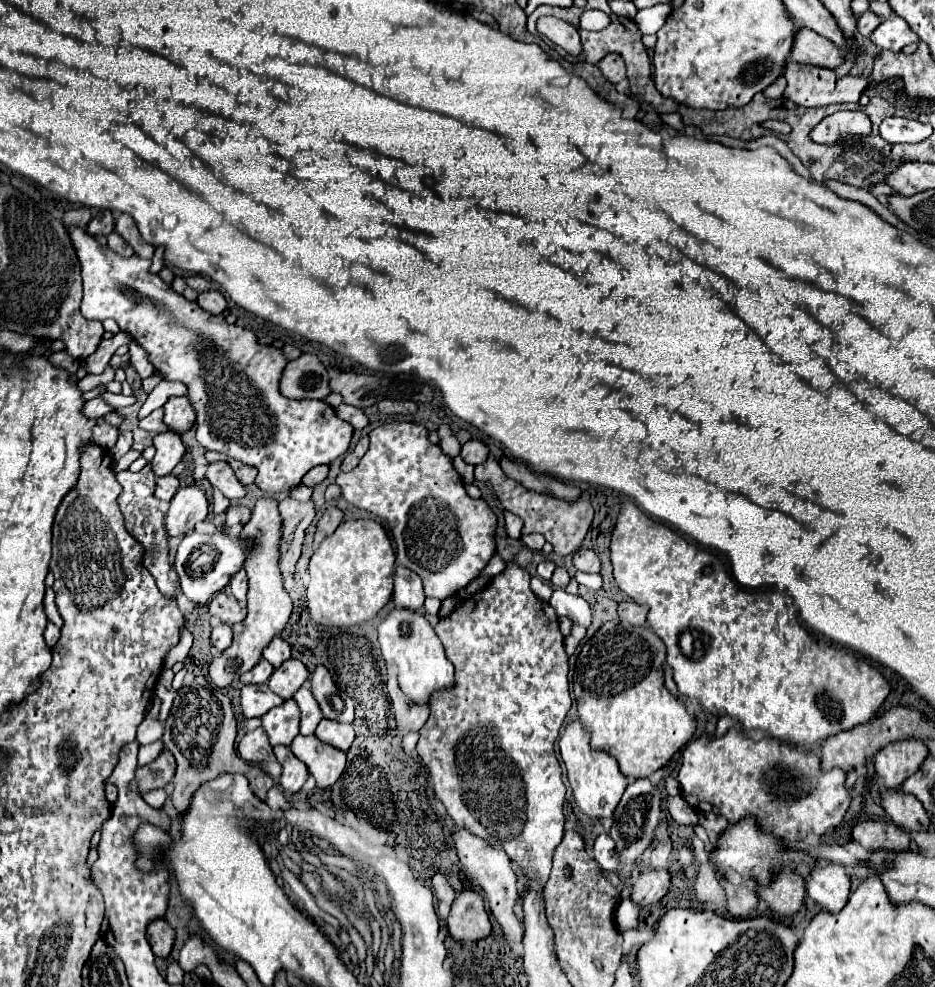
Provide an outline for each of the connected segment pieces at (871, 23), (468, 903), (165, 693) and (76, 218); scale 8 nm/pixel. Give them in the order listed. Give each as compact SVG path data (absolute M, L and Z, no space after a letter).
M863 12L859 18L857 18L857 30L859 34L863 36L869 36L871 30L875 30L879 26L879 18L873 14L873 12Z
M463 890L451 906L447 928L455 940L481 940L489 936L491 922L483 898L473 890Z
M157 682L155 692L157 692L157 696L161 698L161 708L163 708L161 714L159 714L159 720L165 720L167 714L169 714L169 710L171 710L171 704L173 704L173 694L163 686L163 682Z
M73 208L73 210L65 212L65 216L63 216L65 226L79 226L79 228L85 228L89 220L91 220L89 208Z

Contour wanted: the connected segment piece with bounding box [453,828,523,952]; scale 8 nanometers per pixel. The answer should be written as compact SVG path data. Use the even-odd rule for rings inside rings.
M457 828L453 840L455 840L455 846L457 846L457 854L459 854L461 864L467 868L467 872L475 878L475 882L485 892L487 902L489 902L489 910L495 916L495 920L499 922L509 948L515 952L515 946L521 942L521 936L523 936L523 926L521 926L519 918L513 912L513 906L517 902L515 900L517 898L517 876L515 876L513 868L511 868L511 860L507 858L507 854L503 850L497 850L497 848L487 846L487 842L483 842L481 838L473 836L467 830Z

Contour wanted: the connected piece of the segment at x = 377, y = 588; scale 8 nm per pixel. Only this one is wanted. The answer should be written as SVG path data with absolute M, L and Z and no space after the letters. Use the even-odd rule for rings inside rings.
M375 520L343 522L313 554L309 574L311 582L307 586L307 610L313 622L323 628L349 628L373 620L389 602L391 592L395 608L419 610L425 602L421 578L403 566L395 572L395 552L391 540L385 528Z

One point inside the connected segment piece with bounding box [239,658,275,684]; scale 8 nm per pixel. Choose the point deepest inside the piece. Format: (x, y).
(262, 670)

